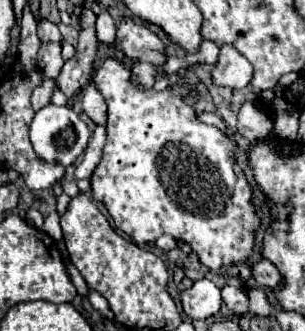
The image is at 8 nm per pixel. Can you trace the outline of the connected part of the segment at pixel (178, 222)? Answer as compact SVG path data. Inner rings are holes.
M107 58L103 66L95 70L93 84L107 102L109 118L103 158L91 176L91 186L95 200L105 204L115 226L139 246L153 244L159 236L169 234L175 240L189 244L191 250L199 256L201 264L209 266L211 272L217 272L221 266L245 262L253 250L253 234L259 226L259 218L255 216L251 204L251 188L243 170L235 162L233 142L219 128L197 120L197 96L191 94L193 88L185 80L179 80L163 92L153 88L143 90L133 82L131 68L115 58ZM211 180L213 188L207 190L203 184Z

